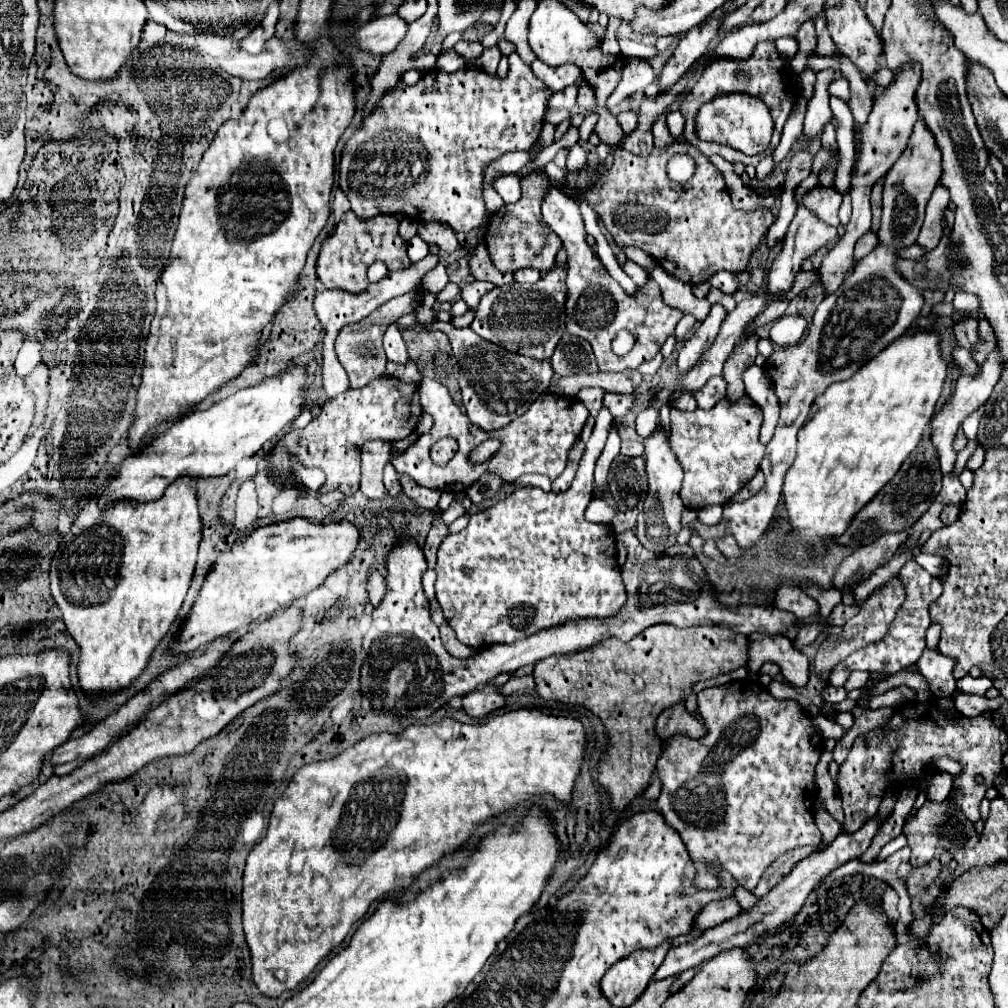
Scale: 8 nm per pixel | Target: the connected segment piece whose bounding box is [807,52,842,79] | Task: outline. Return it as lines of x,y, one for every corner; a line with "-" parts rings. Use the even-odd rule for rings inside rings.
810,52
809,54
807,54
807,64
812,70
815,70
816,72
825,70
827,68
834,68
834,78
840,79
842,77
839,64
834,59
818,57

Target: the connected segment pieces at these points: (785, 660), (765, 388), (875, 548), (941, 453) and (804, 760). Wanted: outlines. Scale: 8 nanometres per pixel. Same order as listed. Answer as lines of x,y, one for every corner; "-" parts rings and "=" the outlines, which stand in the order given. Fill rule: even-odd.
751,634
749,640
749,654
747,654
747,672
757,674
763,664
773,662
781,668
781,674
787,682
801,688
809,680
809,666
807,656
793,648
791,640
779,636
763,636
=
751,366
743,372
743,382
747,396
757,402
763,410
763,424
760,430
759,442
767,445
773,435
779,420
779,400
773,392
773,382
765,376
763,368
=
885,532
883,536
879,536
873,544
865,546
865,548
857,548
853,554
849,554
837,574
835,574
835,588
843,592
843,604
853,604
853,592
849,592
845,586
847,586
847,580
849,576
863,568
867,574
871,574
871,570
879,568
881,564
885,564
887,560
891,560
891,556
897,552
899,544
907,538
907,532
=
995,350
987,356
987,360
981,364
981,370
977,376
959,376
957,378
957,384
955,384
955,392
953,396
945,402
945,406
933,416
931,420
931,444
935,448
935,454
937,454
937,460
939,460
939,466
941,466
941,472
943,474
949,474
953,470
953,464
955,464
955,458
957,458
957,452
953,448
953,442
955,442
955,434
959,432
961,424
965,422
965,418
969,418
975,410
979,410
991,396
991,390
993,386
997,384
999,380
999,374
1001,374
1001,368
1003,368
1003,358
1001,354
=
731,680
727,684
721,684
721,686
709,686
709,688
703,688
699,694
697,694
697,708
699,712
703,714
705,718
705,724
709,728
707,736
695,740
695,738
687,738
687,736
669,736
665,742
663,742
663,752
657,760
657,776
663,784
661,788
661,796
657,798
657,808
659,812
663,814
665,822
669,826
673,826
683,844
687,846
689,854
693,856
695,864
697,864
697,886
701,888
717,888
717,878
709,872
705,872
705,862
703,860
709,860
713,866
721,866
725,870
729,870
733,874
733,878
737,878
739,886
743,886
745,890
753,892
761,880
761,876
765,874
765,870
785,852
793,850
793,848
799,848
799,846
817,846
821,844
821,832
819,828
815,826
815,820
813,820
813,802
811,802
811,790
815,786
815,766
819,762
819,756
823,752
823,738
817,734
815,730
815,724
811,718
807,718
803,714
803,710
799,708
799,704
795,700
777,700
769,694
767,688
763,688
759,682
755,680

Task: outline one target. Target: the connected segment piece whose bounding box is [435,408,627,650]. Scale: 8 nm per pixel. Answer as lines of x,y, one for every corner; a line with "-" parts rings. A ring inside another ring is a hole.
601,408
575,480
567,492
547,494
535,486
517,488
509,498
497,502
495,506
471,514
465,530
449,534
443,540
437,552
435,594
443,608
445,620
463,644
477,650
489,644
511,644
545,628
561,626
569,620
611,618
625,604
627,590
617,566
615,534
611,526
591,524
583,516
587,504
593,500
593,468
605,446
611,420
613,416
609,410
-
463,568
469,568
469,574
463,574

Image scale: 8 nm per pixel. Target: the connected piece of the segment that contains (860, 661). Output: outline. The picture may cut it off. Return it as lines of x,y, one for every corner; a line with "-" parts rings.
909,560
903,568
901,568
901,580
905,584
905,592
907,592
907,598
905,598
905,604
899,608
897,612
897,618
893,620
889,632
885,634
883,640
879,640
877,644
869,644
865,646
863,650
857,650
853,652
849,658
845,658
841,664
837,664
831,672
829,681
833,686
842,687
849,674
855,672
855,670
863,670
863,672
875,672
875,674
895,674
899,672
901,668
905,666
913,666
919,656
923,654
923,650
926,648
926,632
931,624
929,620
929,604
941,594
941,579
931,576
929,572
921,568
915,560

